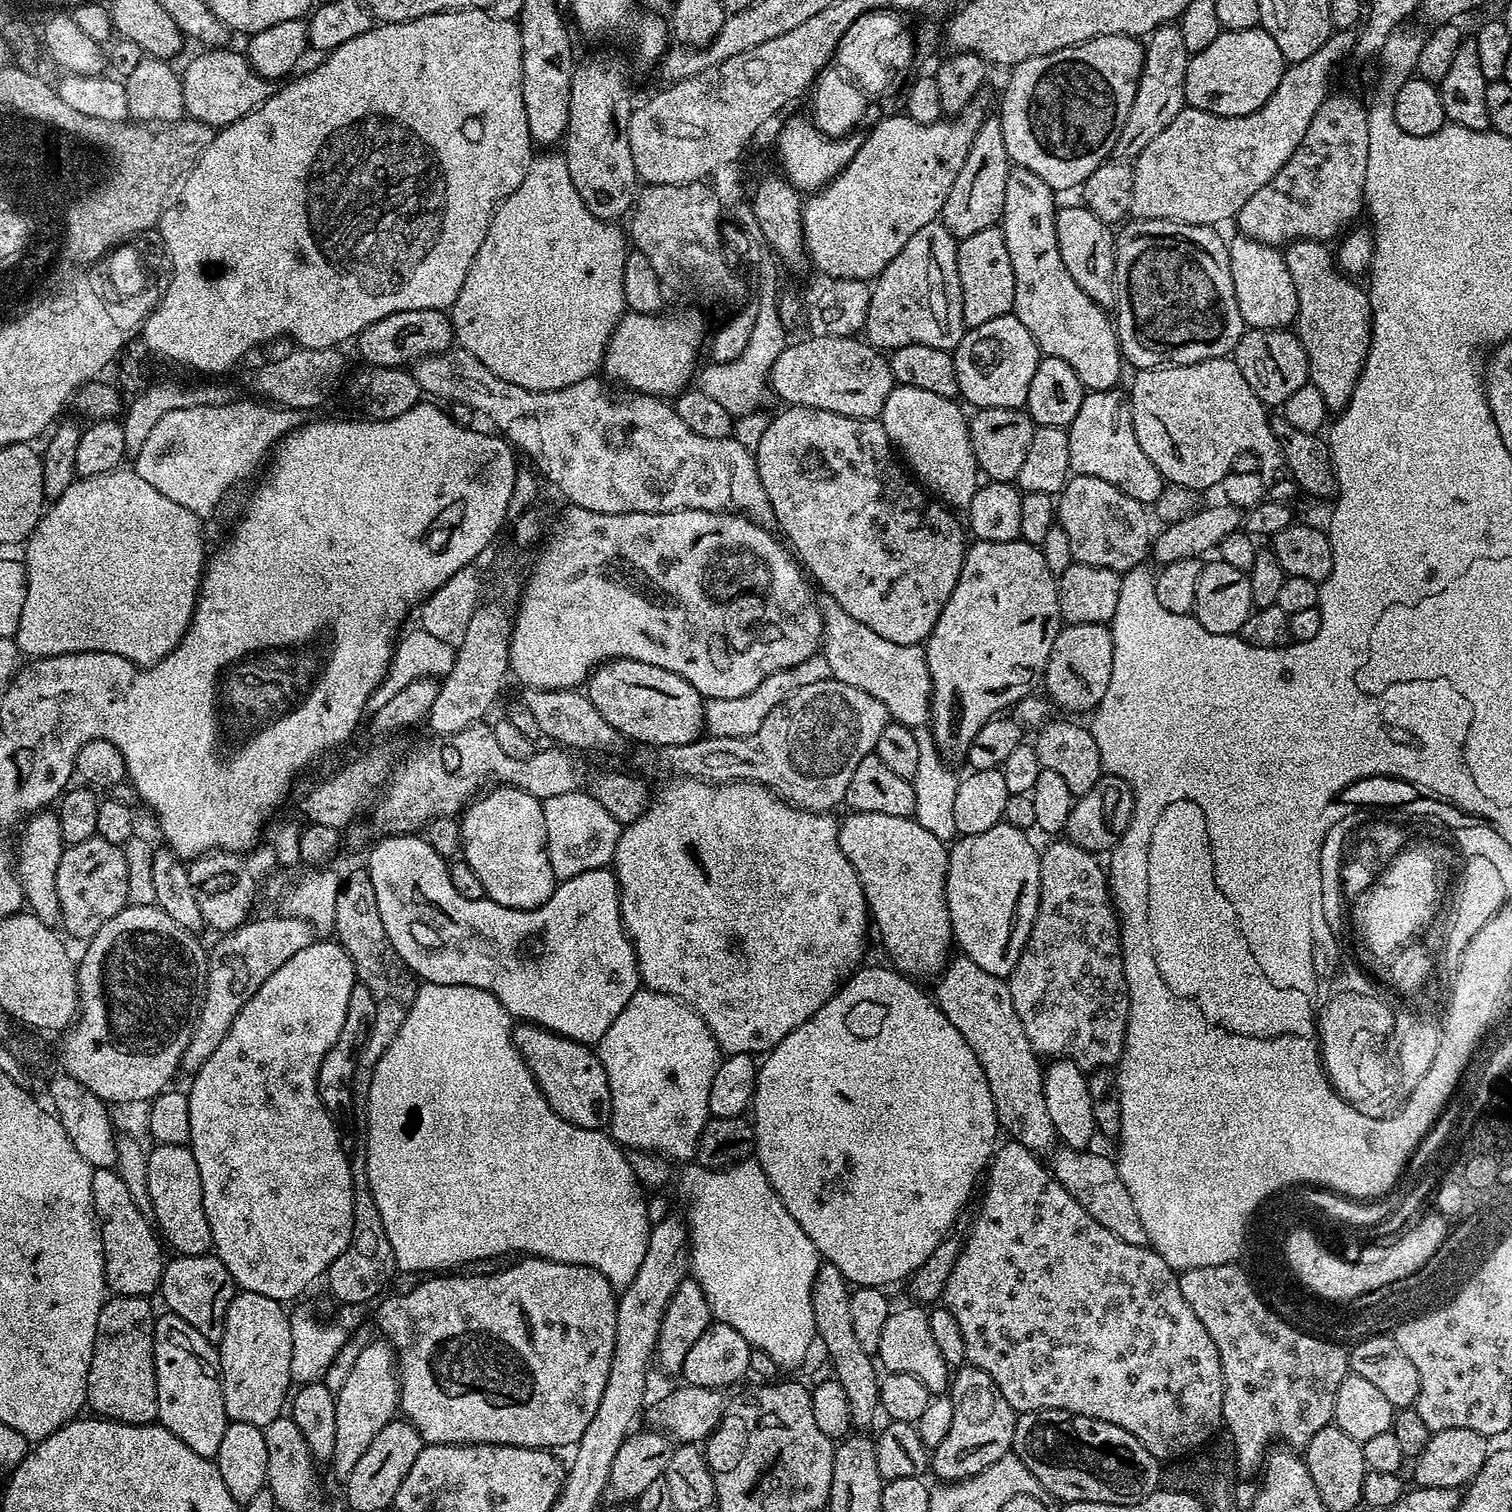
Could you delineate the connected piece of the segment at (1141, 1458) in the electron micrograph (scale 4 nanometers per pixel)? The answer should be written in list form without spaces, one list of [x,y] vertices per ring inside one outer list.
[[[1038,1410],[1017,1415],[1012,1452],[1060,1502],[1142,1502],[1162,1484],[1162,1464],[1122,1426],[1066,1410]]]

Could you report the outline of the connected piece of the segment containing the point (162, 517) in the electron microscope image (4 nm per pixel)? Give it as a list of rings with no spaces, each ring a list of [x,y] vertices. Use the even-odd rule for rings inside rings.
[[[133,470],[103,472],[100,476],[86,476],[73,480],[57,500],[47,505],[38,526],[26,541],[22,559],[28,571],[26,582],[26,602],[22,602],[22,618],[18,618],[18,630],[14,637],[21,653],[28,658],[41,656],[61,656],[75,652],[109,652],[118,654],[130,662],[141,666],[157,664],[174,651],[192,625],[192,615],[196,609],[196,598],[200,594],[200,579],[204,577],[206,555],[204,556],[204,532],[200,529],[201,517],[178,506],[173,499],[166,498],[149,482],[140,478]]]

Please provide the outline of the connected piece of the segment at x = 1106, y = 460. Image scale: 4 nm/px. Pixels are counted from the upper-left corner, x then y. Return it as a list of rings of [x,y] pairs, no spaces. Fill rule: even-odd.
[[[1119,387],[1089,391],[1084,397],[1082,406],[1078,406],[1078,414],[1074,414],[1072,423],[1066,431],[1070,442],[1070,466],[1077,476],[1089,476],[1090,478],[1102,478],[1102,482],[1110,482],[1110,486],[1118,486],[1130,498],[1134,498],[1139,504],[1145,506],[1155,505],[1158,494],[1162,494],[1166,483],[1163,474],[1146,458],[1142,446],[1138,446],[1138,434],[1134,434],[1134,418],[1132,417],[1132,405],[1127,391],[1120,392]]]

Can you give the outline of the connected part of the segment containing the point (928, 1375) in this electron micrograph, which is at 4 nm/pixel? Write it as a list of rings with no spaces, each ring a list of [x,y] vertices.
[[[923,1307],[889,1311],[886,1326],[882,1326],[882,1342],[878,1342],[878,1360],[885,1373],[897,1372],[918,1378],[929,1394],[944,1394],[950,1388],[950,1366],[930,1334],[930,1318]]]

